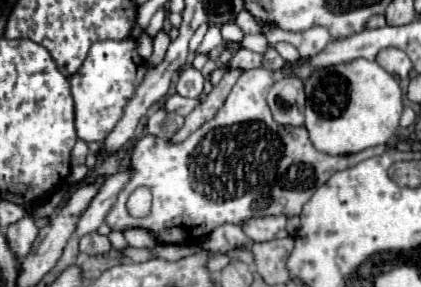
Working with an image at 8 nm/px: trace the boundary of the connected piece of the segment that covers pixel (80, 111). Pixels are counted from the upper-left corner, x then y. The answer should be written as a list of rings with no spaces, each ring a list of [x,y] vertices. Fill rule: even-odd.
[[[132,39],[124,41],[96,41],[82,67],[70,77],[72,99],[76,109],[76,133],[78,139],[90,141],[104,141],[106,135],[112,131],[116,121],[122,117],[122,109],[136,91],[138,83],[142,81],[146,71],[146,63],[136,55],[136,43]],[[134,51],[134,57],[132,57]]]

